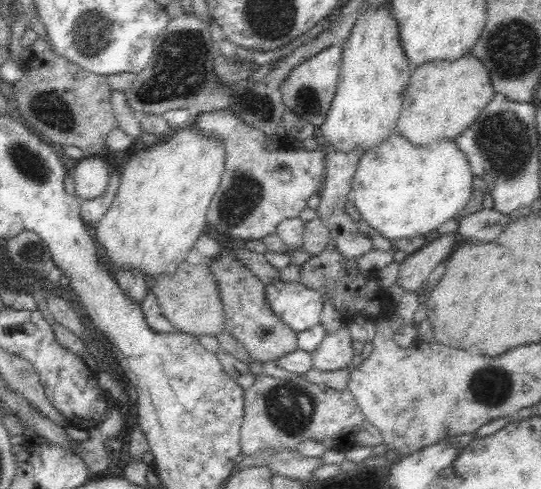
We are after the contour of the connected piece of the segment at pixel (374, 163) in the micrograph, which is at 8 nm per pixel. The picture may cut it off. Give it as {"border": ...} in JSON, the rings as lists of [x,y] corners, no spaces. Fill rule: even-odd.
{"border":[[[400,134],[389,137],[381,147],[363,152],[353,179],[352,195],[356,215],[365,220],[389,241],[409,240],[425,237],[436,231],[440,225],[453,219],[471,199],[473,175],[465,154],[453,140],[441,141],[429,147],[414,147]]]}

